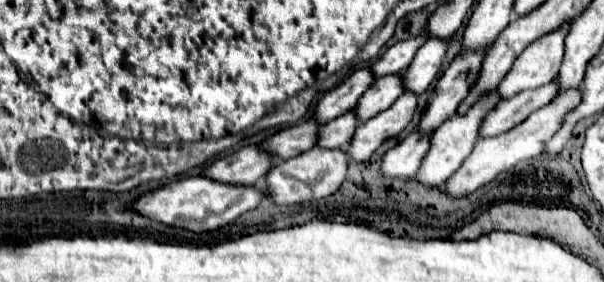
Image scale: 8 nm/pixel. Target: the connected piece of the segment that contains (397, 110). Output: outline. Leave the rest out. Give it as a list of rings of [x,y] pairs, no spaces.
[[[408,91],[408,93],[400,95],[392,107],[388,107],[386,111],[378,113],[372,119],[364,121],[358,127],[352,143],[346,149],[350,159],[358,161],[358,163],[368,161],[382,143],[396,137],[412,121],[416,107],[418,107],[418,97],[420,95]]]

